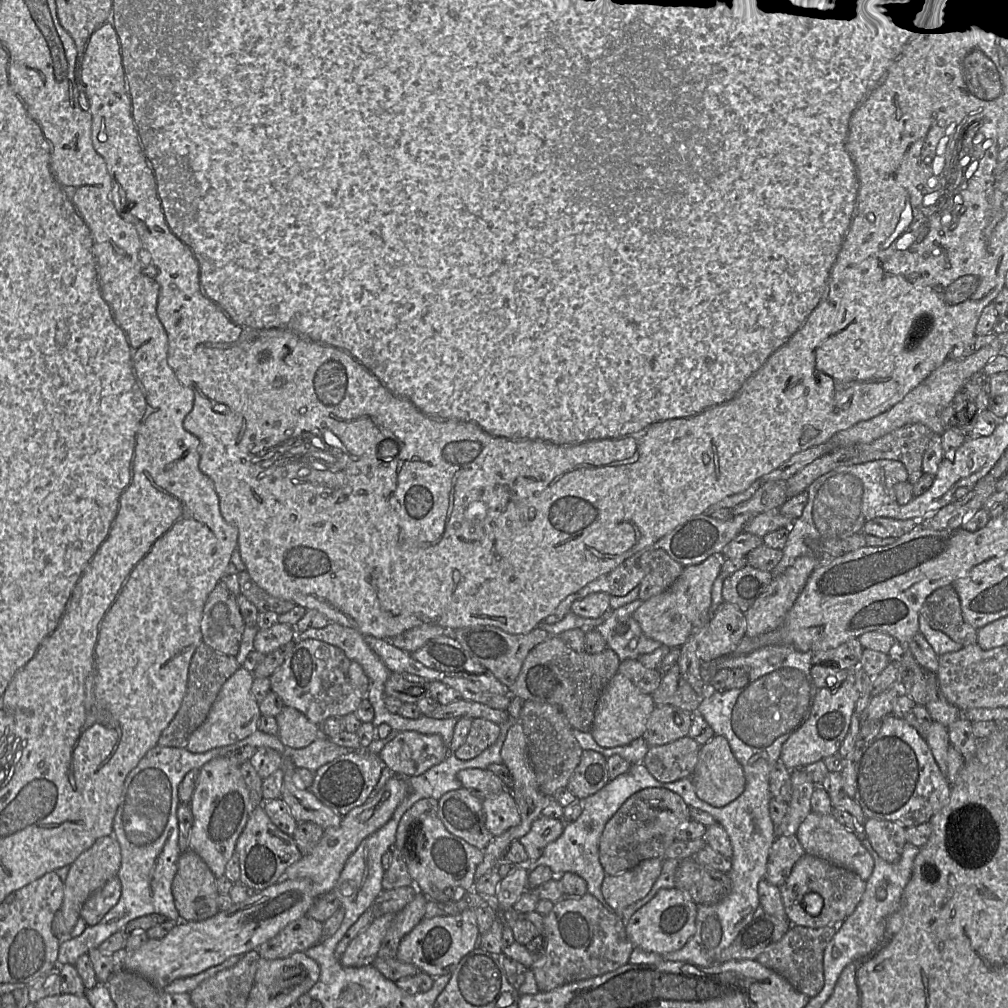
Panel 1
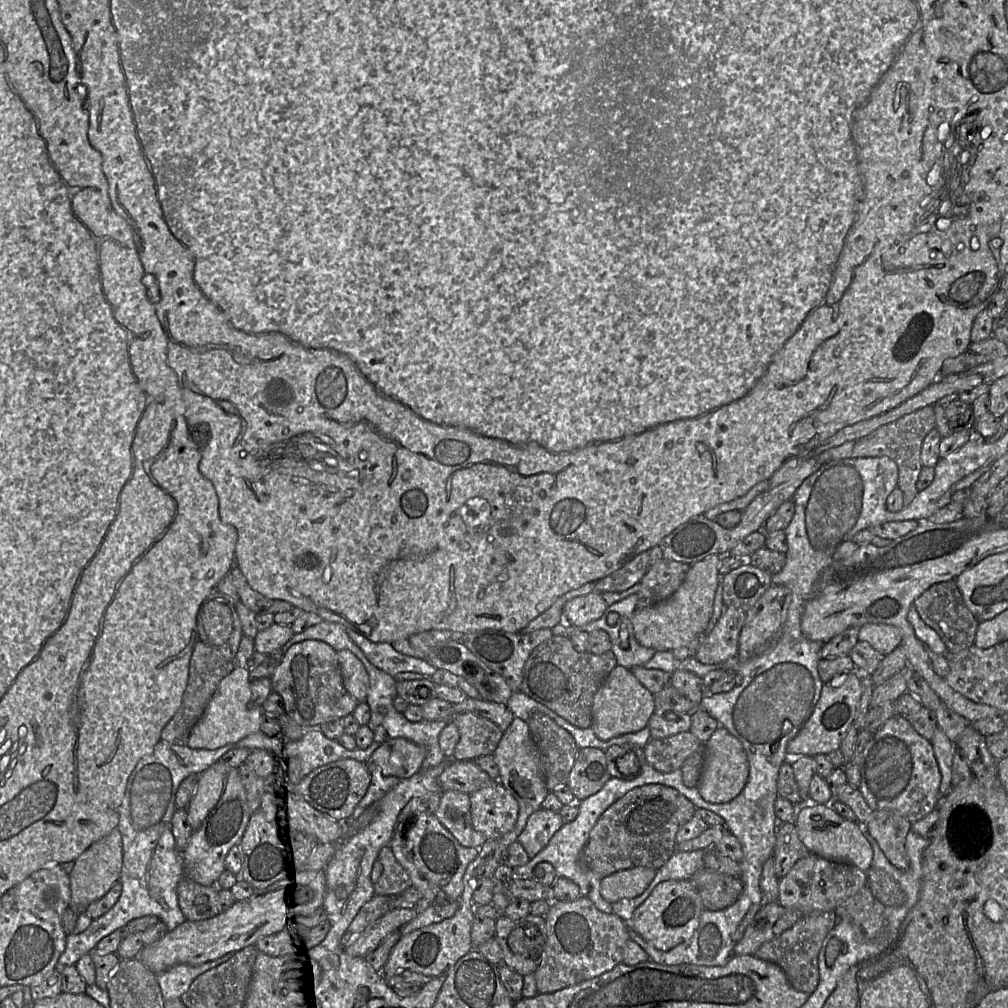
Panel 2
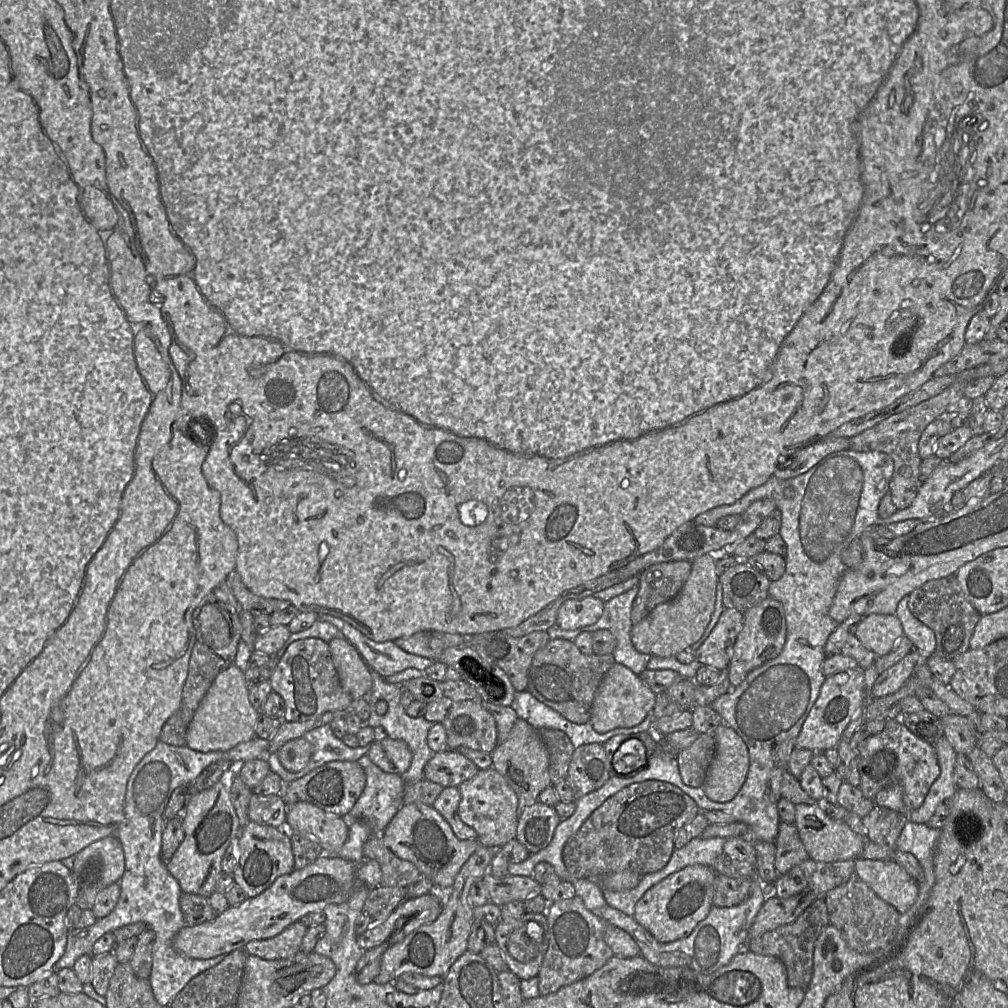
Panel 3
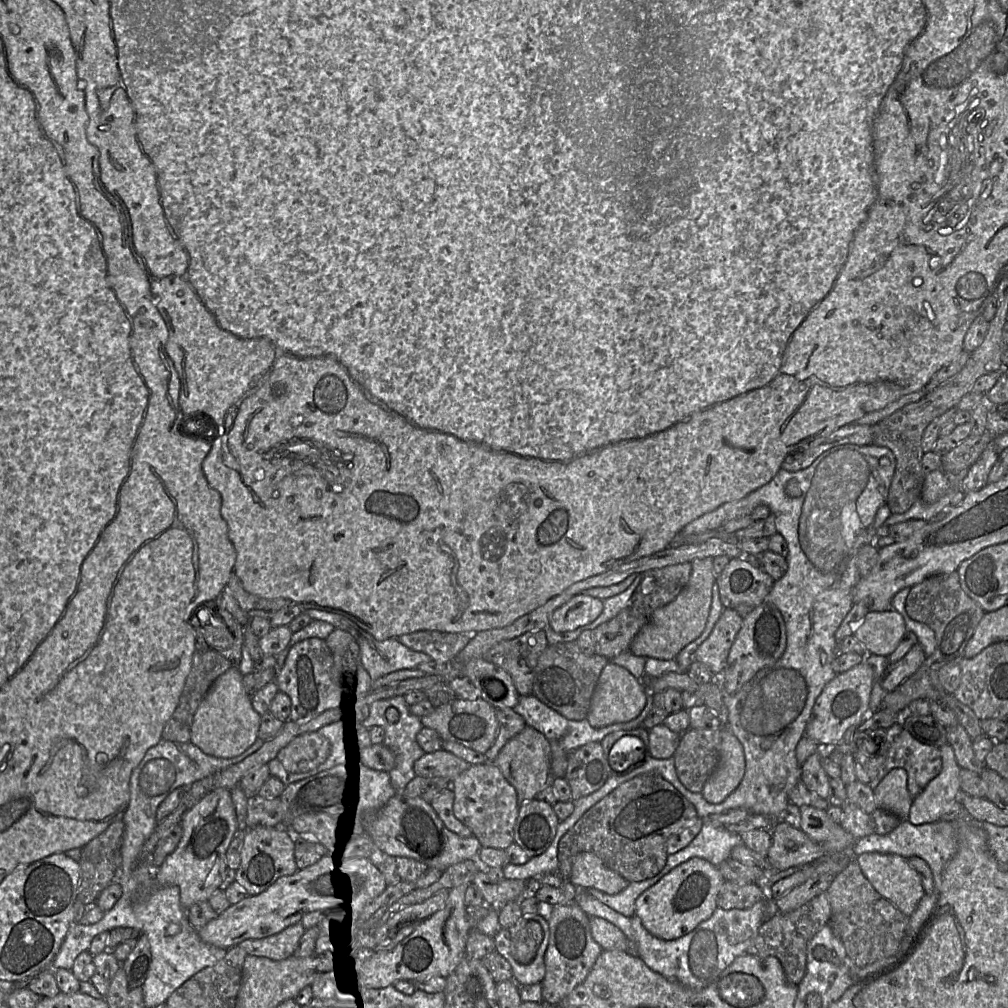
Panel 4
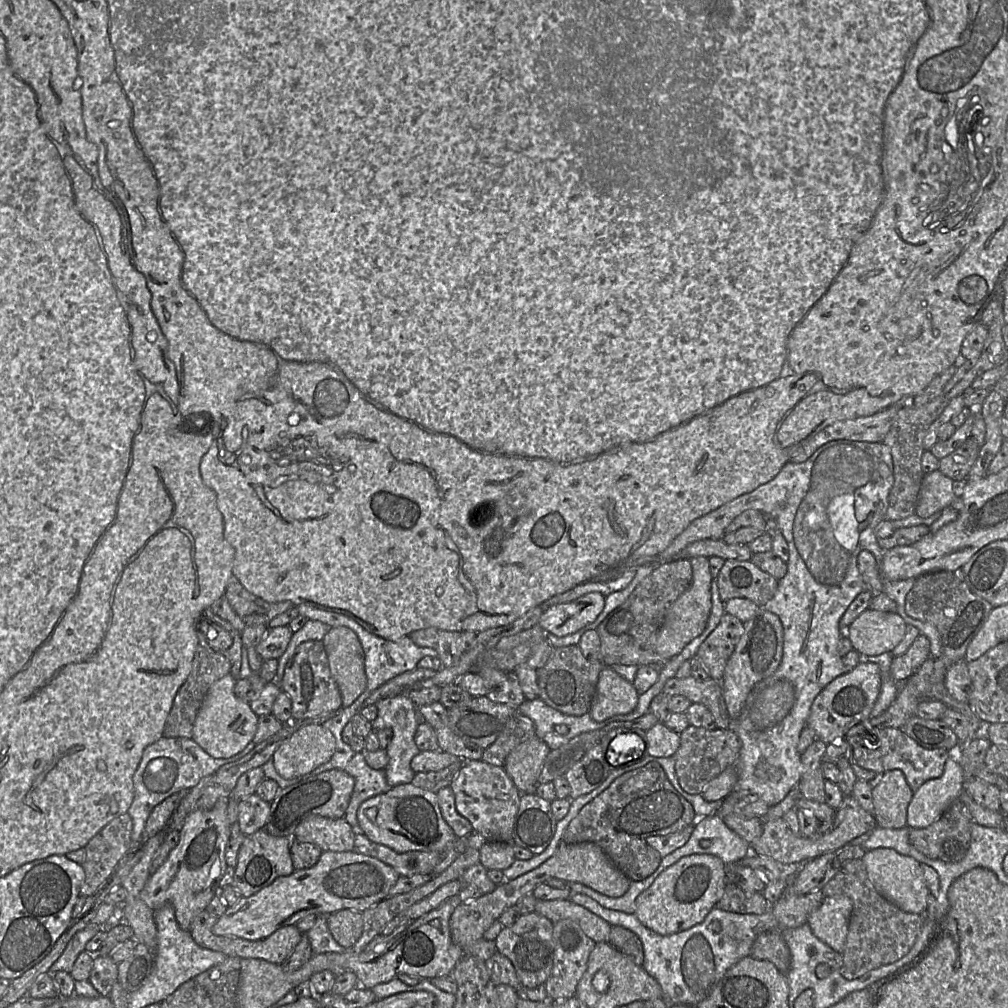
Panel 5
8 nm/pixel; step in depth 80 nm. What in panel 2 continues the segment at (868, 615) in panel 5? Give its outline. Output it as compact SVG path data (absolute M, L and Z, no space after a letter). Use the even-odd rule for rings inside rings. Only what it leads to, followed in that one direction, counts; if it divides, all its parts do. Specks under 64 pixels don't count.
M867 623L859 628L858 642L868 643L883 656L893 652L901 640L901 631L893 625Z

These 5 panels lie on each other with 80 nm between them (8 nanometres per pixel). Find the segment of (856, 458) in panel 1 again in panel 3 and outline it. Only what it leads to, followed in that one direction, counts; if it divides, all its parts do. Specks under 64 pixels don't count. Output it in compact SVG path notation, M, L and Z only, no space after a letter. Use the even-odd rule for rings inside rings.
M954 382L938 395L915 406L892 414L875 426L848 438L849 448L856 451L877 451L888 454L894 461L894 473L889 484L889 493L897 510L911 506L922 484L920 480L919 440L925 428L932 421L947 415L947 407L963 396L965 385L969 382Z

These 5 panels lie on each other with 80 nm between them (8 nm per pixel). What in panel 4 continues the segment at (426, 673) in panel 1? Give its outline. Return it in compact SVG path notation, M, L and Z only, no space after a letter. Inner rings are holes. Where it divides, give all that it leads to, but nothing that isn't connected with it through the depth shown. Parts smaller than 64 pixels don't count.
M314 608L303 611L312 619L328 622L351 634L361 648L367 669L374 679L398 670L418 668L419 664L433 660L423 652L406 647L396 638L377 640L343 615Z

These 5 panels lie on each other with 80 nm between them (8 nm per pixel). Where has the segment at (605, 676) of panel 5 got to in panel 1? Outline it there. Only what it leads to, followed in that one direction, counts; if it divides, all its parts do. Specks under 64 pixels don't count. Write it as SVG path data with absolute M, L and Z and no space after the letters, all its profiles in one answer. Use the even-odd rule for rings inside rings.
M616 673L602 692L596 708L591 729L595 742L604 748L613 748L630 744L643 737L646 722L656 708L651 695L639 690L631 680Z

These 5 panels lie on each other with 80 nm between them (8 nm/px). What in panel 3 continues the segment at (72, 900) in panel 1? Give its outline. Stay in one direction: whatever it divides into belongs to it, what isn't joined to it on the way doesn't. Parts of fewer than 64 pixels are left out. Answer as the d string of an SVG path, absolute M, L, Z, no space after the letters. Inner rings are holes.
M110 835L96 842L93 842L75 855L72 874L78 880L78 882L80 874L90 863L90 861L97 861L99 864L100 880L103 885L103 888L113 883L118 883L124 873L125 860L122 845L117 836Z

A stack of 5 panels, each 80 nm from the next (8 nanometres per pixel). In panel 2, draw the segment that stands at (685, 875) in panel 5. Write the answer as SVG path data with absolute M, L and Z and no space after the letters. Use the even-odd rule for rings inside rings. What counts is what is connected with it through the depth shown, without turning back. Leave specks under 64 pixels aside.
M668 880L659 883L647 899L634 911L629 928L659 950L667 951L689 939L699 925L705 910L702 899L691 880Z

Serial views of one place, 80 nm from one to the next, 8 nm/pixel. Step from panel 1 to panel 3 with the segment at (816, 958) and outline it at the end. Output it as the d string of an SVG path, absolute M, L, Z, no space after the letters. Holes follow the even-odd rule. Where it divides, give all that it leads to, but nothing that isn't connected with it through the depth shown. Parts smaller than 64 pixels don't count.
M817 897L793 922L751 939L746 949L754 954L778 958L785 967L788 985L806 989L813 976L814 945L822 930L830 924L824 897Z

